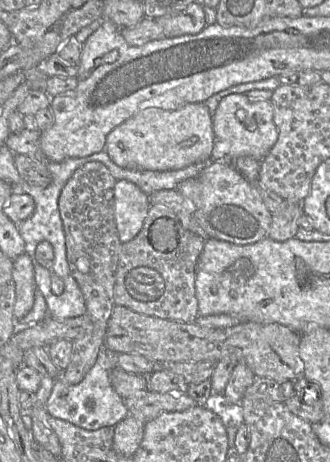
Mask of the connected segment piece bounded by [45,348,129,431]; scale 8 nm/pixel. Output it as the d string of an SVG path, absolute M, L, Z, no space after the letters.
M103 348L91 369L77 384L68 385L61 374L55 378L45 409L53 417L66 420L86 430L115 426L129 415L123 398L115 391L111 383L111 372L117 366L117 353Z

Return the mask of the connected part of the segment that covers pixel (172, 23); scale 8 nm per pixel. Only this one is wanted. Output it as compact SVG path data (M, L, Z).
M194 2L179 13L157 17L154 20L162 28L164 38L198 34L207 26L203 7L201 3Z

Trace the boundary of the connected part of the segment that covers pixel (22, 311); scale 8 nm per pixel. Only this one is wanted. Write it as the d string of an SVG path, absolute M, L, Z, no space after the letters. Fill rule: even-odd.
M23 253L13 260L12 279L16 292L13 315L16 320L19 320L32 309L37 287L33 263L28 254Z

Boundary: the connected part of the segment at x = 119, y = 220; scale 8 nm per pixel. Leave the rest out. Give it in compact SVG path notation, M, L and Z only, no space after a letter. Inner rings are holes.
M116 180L113 189L114 219L119 240L126 243L142 227L150 206L148 195L128 180Z

